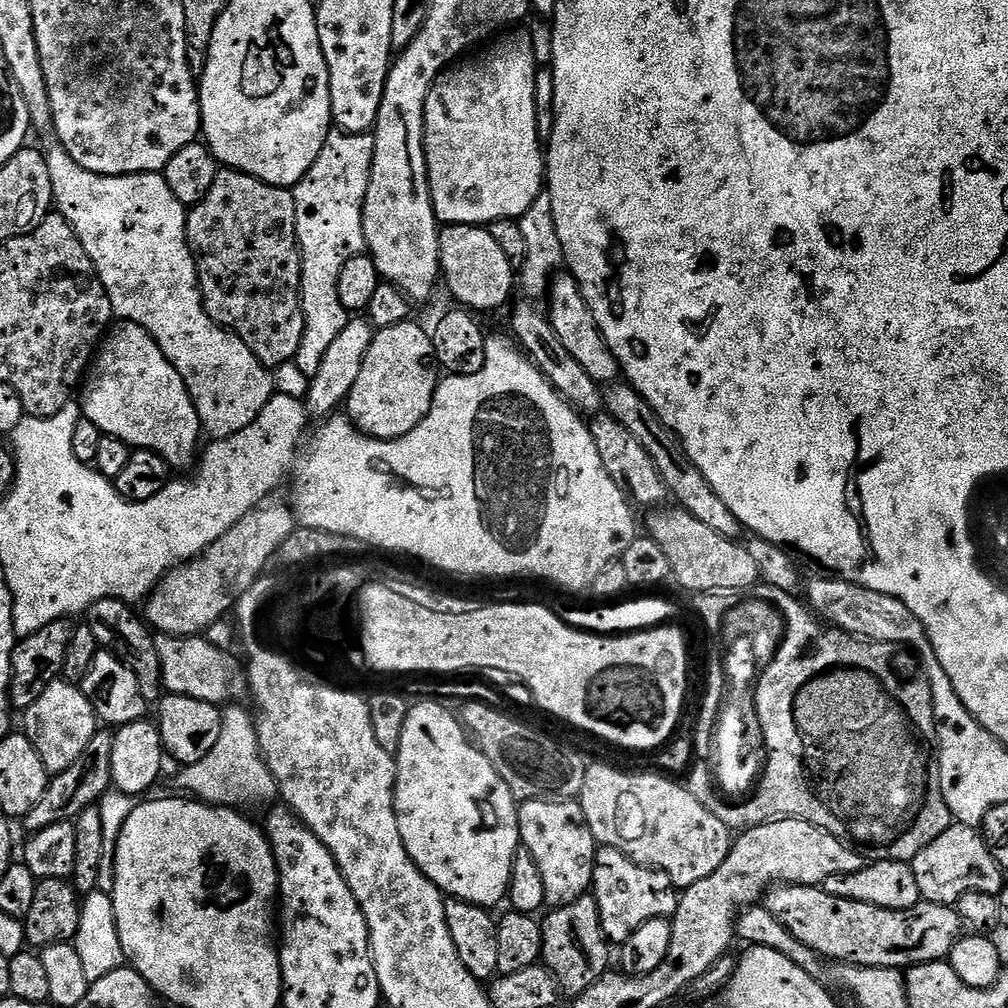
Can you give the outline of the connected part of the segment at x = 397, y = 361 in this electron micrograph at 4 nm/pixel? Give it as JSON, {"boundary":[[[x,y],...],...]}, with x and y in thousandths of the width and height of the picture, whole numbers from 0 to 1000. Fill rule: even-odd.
{"boundary":[[[393,319],[378,324],[374,328],[377,330],[365,337],[359,350],[343,402],[348,420],[362,433],[375,437],[392,434],[400,430],[414,412],[413,400],[421,385],[421,356],[426,356],[427,346],[421,336],[420,324],[416,320],[405,320]]]}

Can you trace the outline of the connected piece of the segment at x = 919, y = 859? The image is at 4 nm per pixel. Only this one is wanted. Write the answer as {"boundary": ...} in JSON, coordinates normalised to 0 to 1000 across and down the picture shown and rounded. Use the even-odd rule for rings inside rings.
{"boundary":[[[945,815],[935,822],[924,835],[918,837],[903,854],[903,860],[907,869],[907,875],[911,877],[911,883],[918,894],[931,897],[943,898],[955,885],[975,883],[985,887],[991,886],[992,868],[994,862],[988,853],[980,846],[976,838],[975,830],[967,820]]]}

